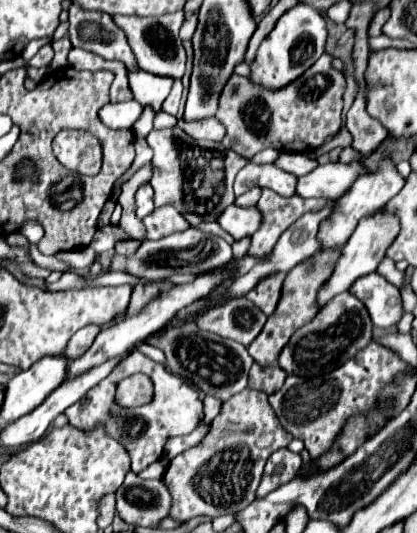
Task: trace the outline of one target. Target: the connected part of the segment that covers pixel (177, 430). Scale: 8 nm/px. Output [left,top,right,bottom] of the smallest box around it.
[65,350,205,474]

